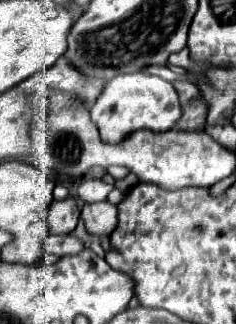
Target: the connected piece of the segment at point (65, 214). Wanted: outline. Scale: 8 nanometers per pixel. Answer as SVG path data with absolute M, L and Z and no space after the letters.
M67 197L63 201L53 201L51 209L49 209L49 219L47 219L47 227L51 229L51 233L59 235L59 233L69 233L75 229L79 219L79 207L77 207L77 199L75 197Z

